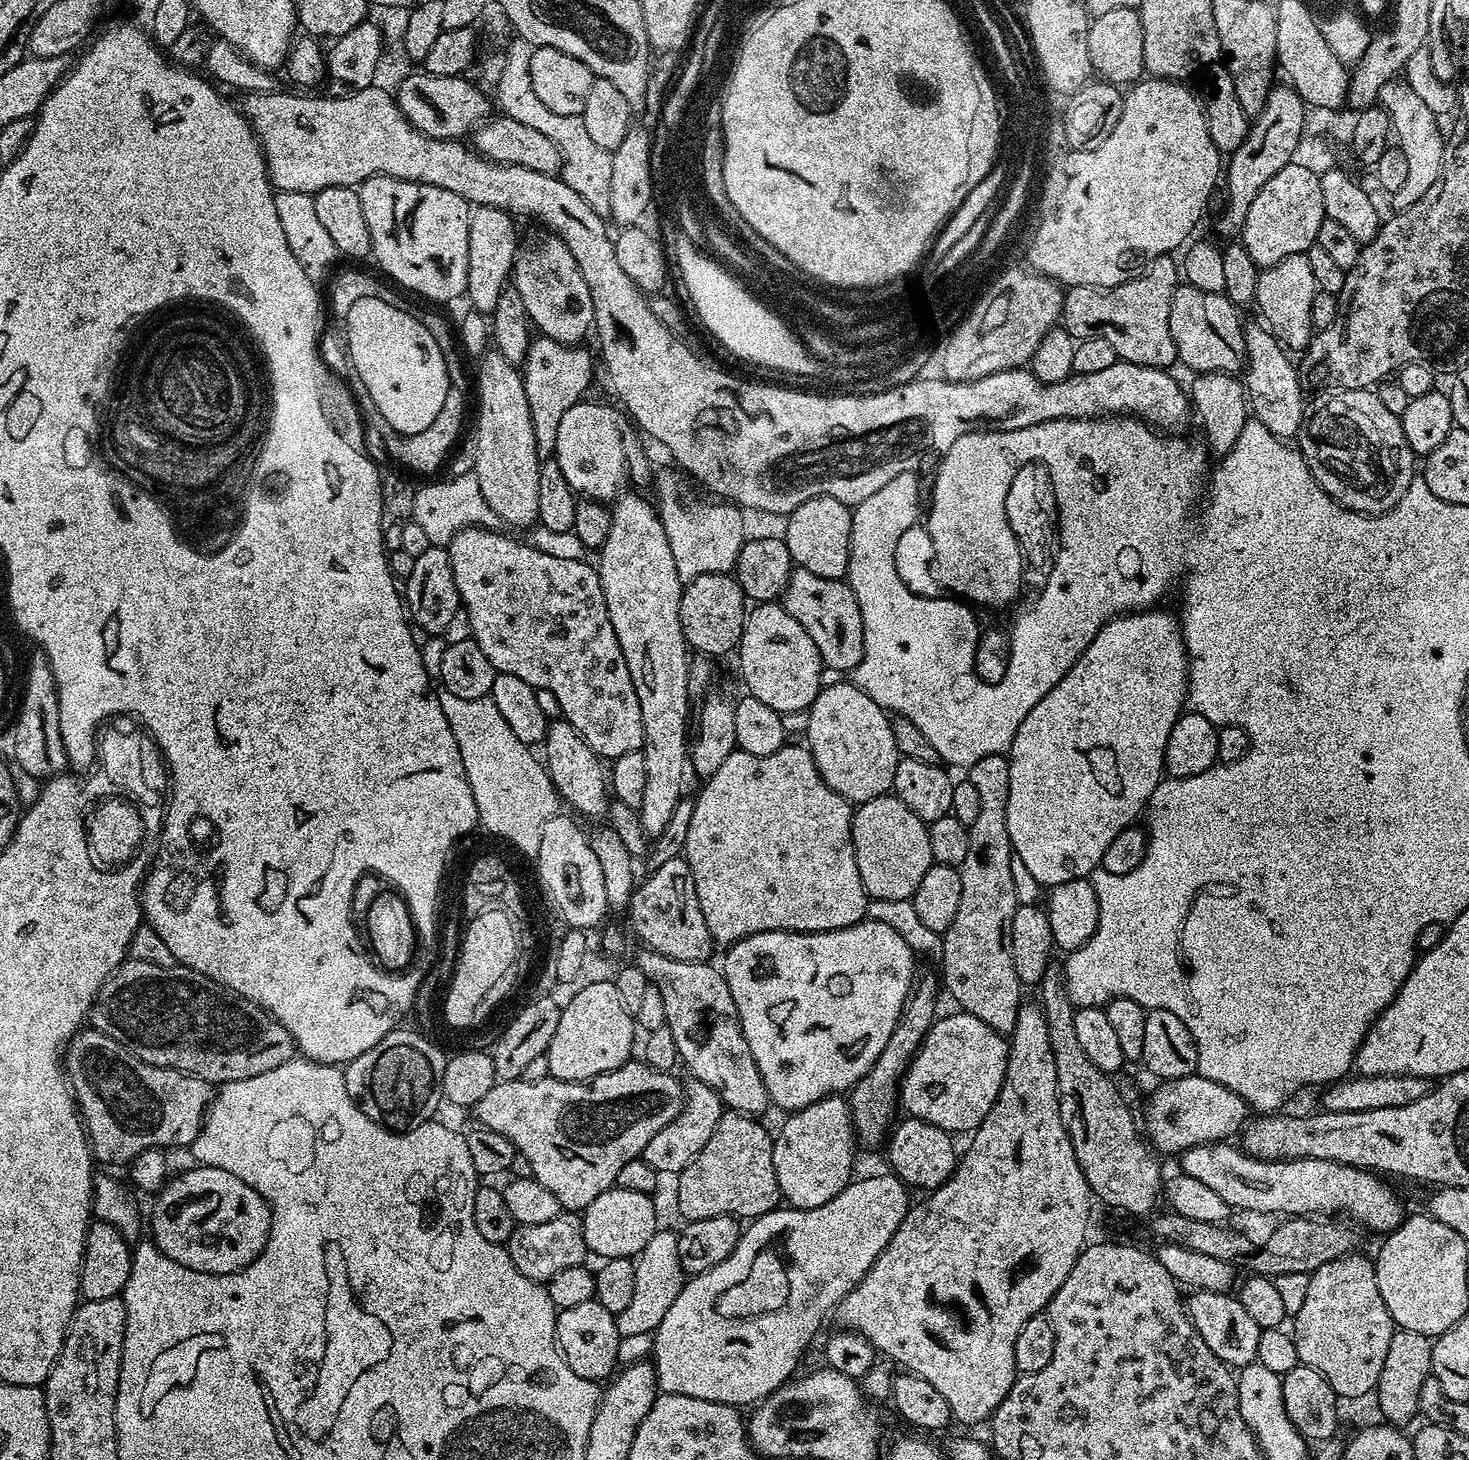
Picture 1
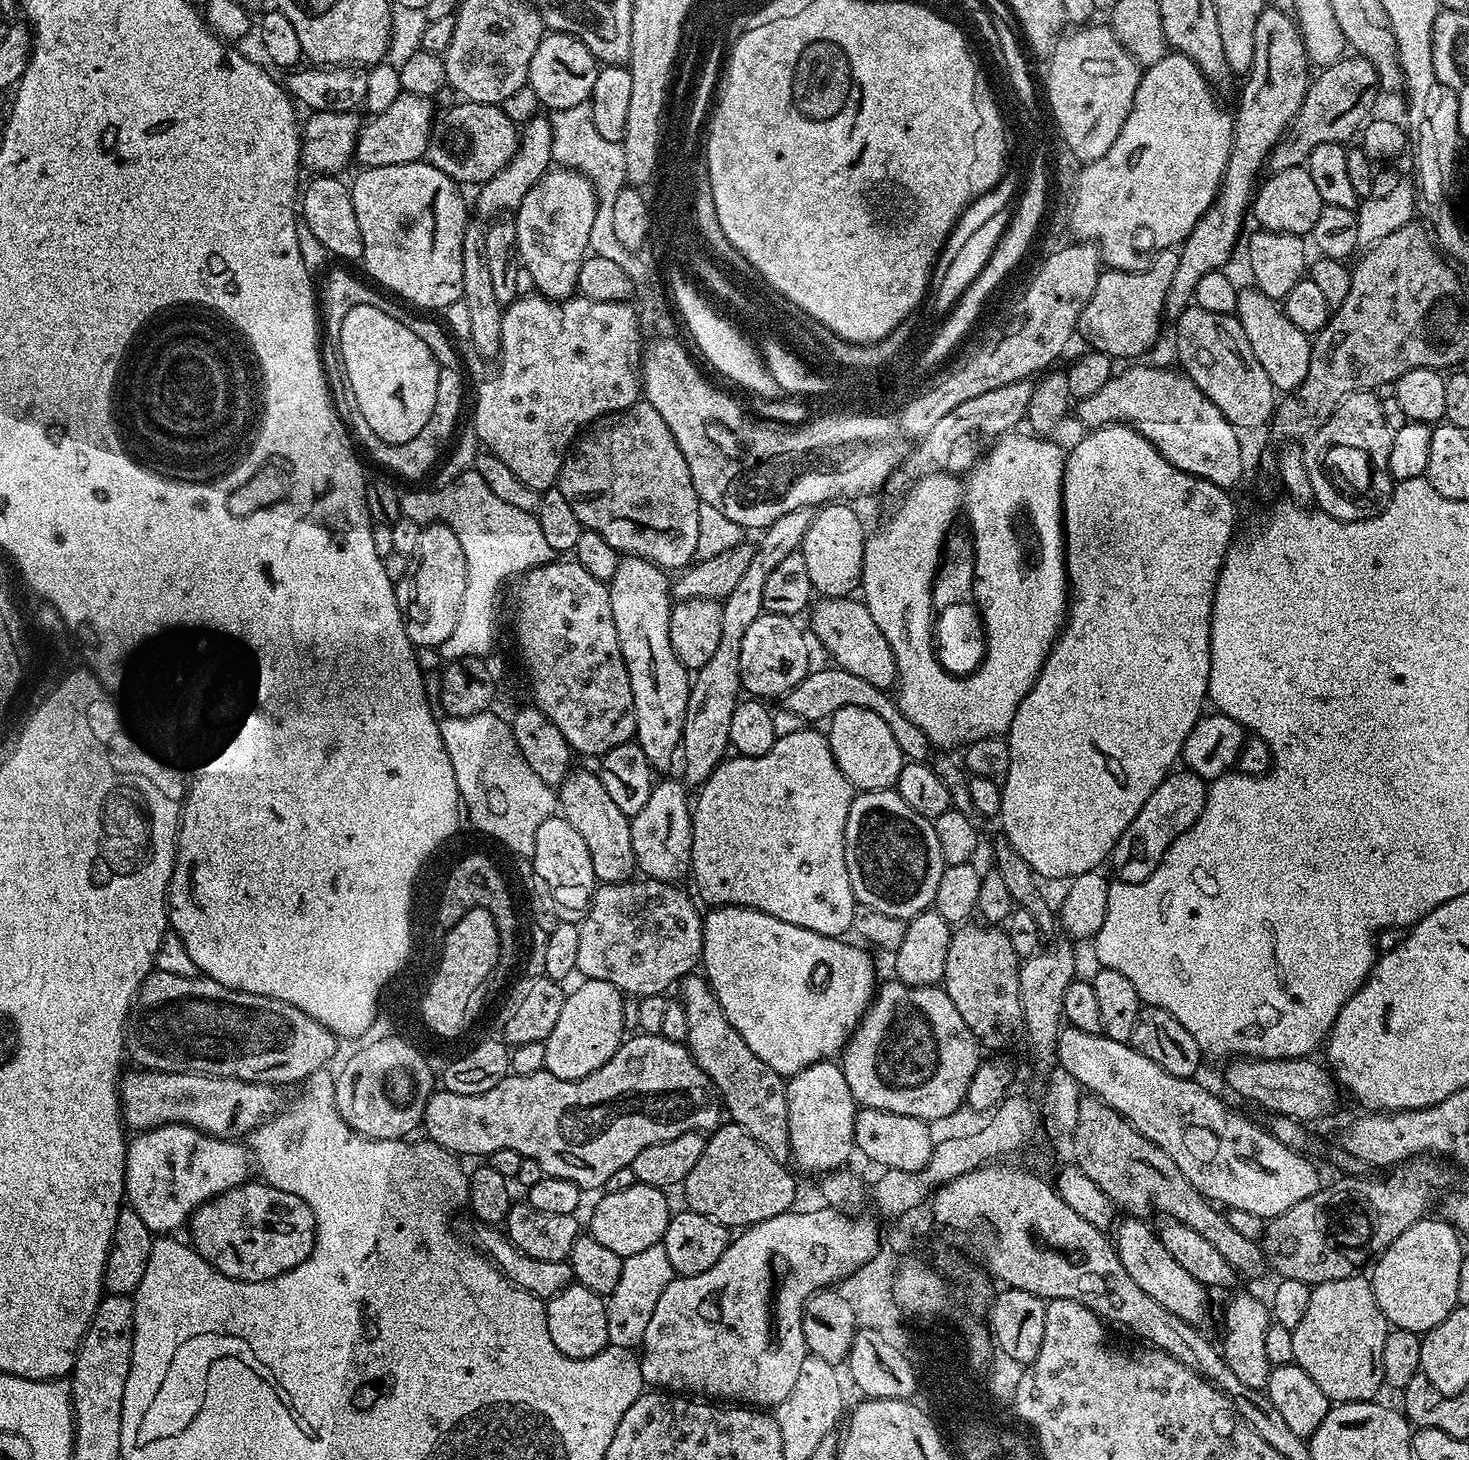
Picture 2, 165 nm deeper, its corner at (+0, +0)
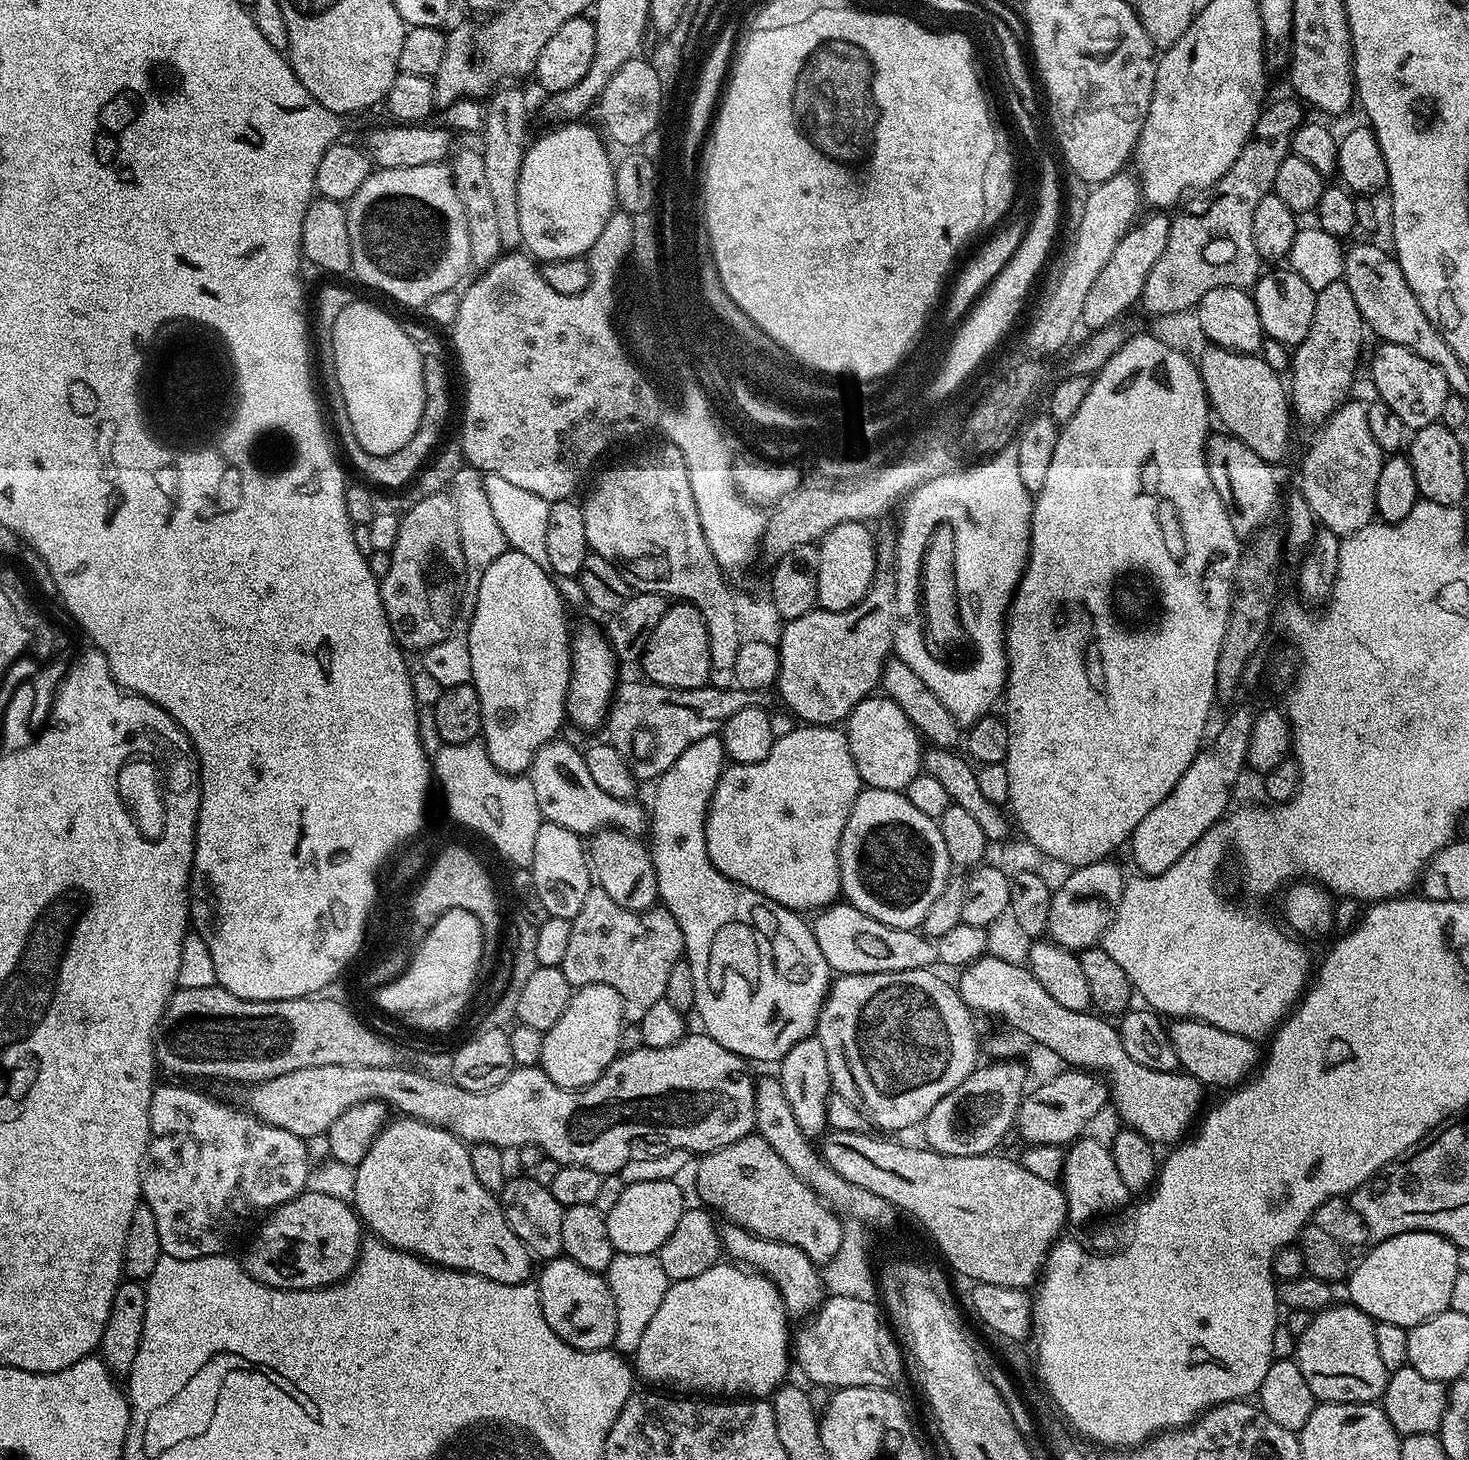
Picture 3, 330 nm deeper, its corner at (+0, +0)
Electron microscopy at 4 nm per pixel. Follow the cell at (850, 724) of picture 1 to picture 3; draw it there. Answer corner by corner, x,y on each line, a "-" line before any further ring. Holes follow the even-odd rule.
873,694
858,702
858,706
854,706
854,710
848,715
846,731
850,754
854,754
854,766
858,766
858,774
867,787
904,792
912,779
921,775
924,763
922,737
910,722
910,718
906,718
902,706
894,703
889,696

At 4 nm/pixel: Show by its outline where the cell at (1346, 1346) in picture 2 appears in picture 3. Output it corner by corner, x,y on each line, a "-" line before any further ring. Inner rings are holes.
1351,1302
1343,1303
1333,1303
1313,1315
1310,1326
1306,1326
1306,1330
1302,1330
1302,1334
1296,1338
1294,1359
1298,1370
1302,1370
1302,1378
1306,1378
1317,1401
1329,1404
1370,1404
1383,1397
1390,1373
1386,1366
1382,1366
1382,1358
1378,1354
1374,1339
1374,1321
1362,1310
1355,1308

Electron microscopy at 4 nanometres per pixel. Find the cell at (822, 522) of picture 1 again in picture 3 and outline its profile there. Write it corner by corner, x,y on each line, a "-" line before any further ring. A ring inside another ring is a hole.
842,522
842,526
834,526
818,542
820,553
818,554
818,586
816,587
816,603
824,612
837,612
838,610
850,610
870,590
870,582
874,578
876,569
876,541
874,532
867,523

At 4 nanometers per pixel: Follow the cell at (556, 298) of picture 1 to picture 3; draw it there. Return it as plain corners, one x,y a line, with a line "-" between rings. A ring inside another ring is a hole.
564,122
552,126
545,136
537,140
535,137
524,154
522,170
518,174
518,222
522,225
523,247
540,262
583,257
594,242
598,242
602,226
606,226
617,207
614,160
604,149
601,133
584,123
588,122

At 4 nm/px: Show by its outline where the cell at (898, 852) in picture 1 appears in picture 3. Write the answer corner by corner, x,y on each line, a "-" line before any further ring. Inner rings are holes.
865,787
858,794
840,839
840,887
847,903
888,927
916,930
923,925
926,910
930,910
934,898
942,894
942,886
950,879
948,871
953,868
939,823
922,814
904,792

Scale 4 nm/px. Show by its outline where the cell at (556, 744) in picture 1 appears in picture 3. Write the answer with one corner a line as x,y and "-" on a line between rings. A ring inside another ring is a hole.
603,828
595,833
587,845
586,851
595,883
618,906
635,912
646,912
658,904
658,878
656,865
651,851
648,852
640,845
641,841
627,832
620,832
617,828
-
592,843
592,844
591,844

